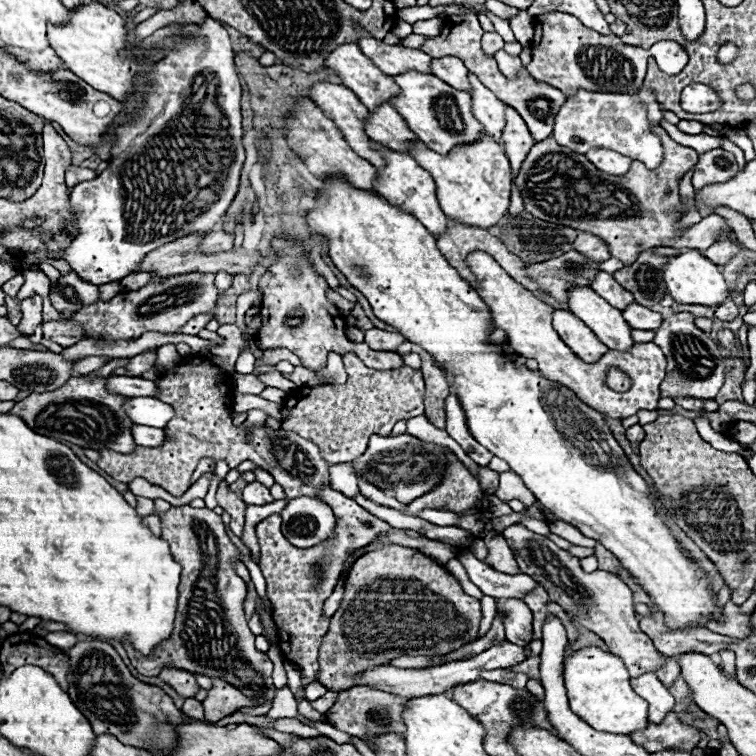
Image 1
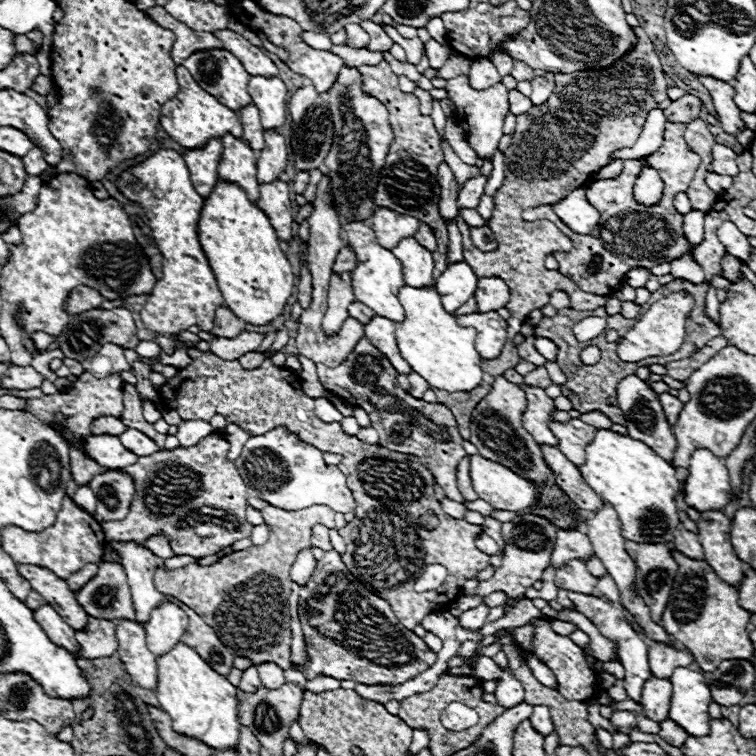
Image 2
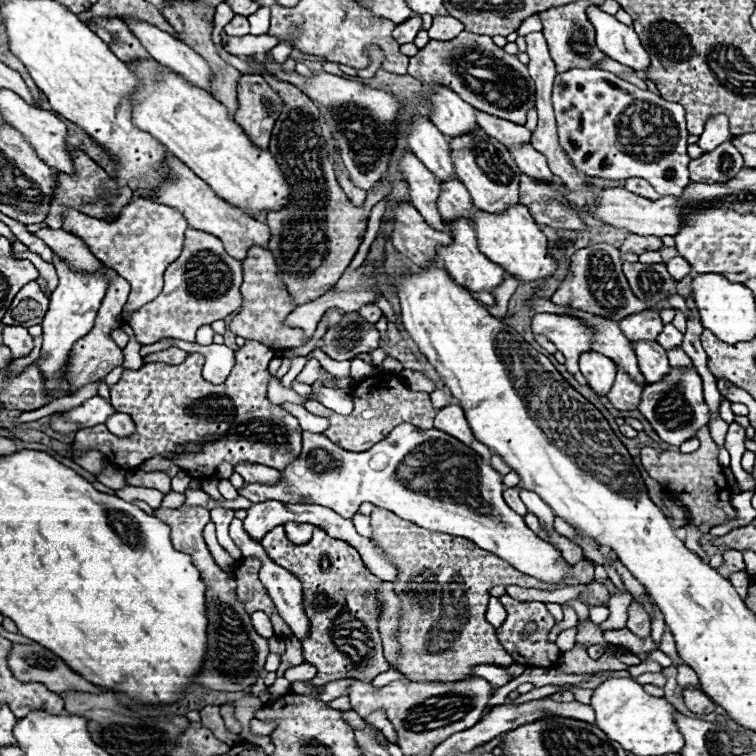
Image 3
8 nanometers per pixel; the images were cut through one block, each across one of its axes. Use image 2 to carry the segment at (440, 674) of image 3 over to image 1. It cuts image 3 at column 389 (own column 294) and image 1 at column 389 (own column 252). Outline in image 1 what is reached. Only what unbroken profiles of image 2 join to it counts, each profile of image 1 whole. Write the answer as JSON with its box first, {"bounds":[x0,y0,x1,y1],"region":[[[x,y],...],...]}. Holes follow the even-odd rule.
{"bounds":[320,546,480,692],"region":[[[404,546],[366,552],[348,572],[344,600],[320,644],[320,682],[328,690],[340,692],[356,686],[354,680],[360,672],[390,664],[402,654],[438,656],[454,652],[476,640],[480,618],[480,602],[464,594],[454,576],[424,552]]]}

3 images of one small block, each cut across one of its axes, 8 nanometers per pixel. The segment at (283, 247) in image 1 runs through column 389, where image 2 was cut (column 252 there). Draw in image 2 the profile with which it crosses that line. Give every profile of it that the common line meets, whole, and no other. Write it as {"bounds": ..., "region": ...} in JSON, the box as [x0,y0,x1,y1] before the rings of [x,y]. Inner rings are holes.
{"bounds":[242,352,266,370],"region":[[[248,352],[242,356],[242,368],[244,370],[254,370],[266,360],[266,352]]]}

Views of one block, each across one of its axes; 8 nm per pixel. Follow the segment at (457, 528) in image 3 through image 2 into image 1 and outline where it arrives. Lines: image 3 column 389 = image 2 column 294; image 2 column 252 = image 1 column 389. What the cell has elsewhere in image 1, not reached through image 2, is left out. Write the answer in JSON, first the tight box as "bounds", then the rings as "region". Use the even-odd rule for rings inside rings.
{"bounds":[352,434,450,504],"region":[[[410,434],[400,436],[378,436],[370,438],[366,452],[352,460],[352,470],[358,478],[374,484],[376,488],[384,490],[388,496],[394,496],[402,504],[410,504],[412,500],[428,494],[440,484],[440,478],[448,466],[448,452],[450,448],[422,442]]]}

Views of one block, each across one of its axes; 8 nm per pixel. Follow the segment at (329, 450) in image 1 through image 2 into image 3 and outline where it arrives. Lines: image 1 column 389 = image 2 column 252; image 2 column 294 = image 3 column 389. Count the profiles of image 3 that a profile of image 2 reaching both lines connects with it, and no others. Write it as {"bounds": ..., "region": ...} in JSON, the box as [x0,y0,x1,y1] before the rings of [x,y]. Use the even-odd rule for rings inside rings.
{"bounds":[304,376,436,452],"region":[[[376,376],[376,378],[368,378],[368,380],[364,380],[364,382],[358,382],[358,384],[356,384],[356,386],[352,386],[352,396],[354,396],[354,412],[352,412],[350,416],[340,416],[340,414],[336,414],[336,412],[332,412],[332,410],[328,410],[328,408],[324,408],[324,406],[322,406],[320,402],[316,402],[316,400],[310,400],[310,402],[306,402],[306,404],[304,404],[304,408],[306,408],[308,412],[312,412],[312,414],[320,414],[320,416],[326,416],[326,418],[330,420],[330,426],[328,426],[328,428],[324,430],[324,434],[326,434],[326,436],[328,436],[328,438],[330,438],[330,440],[332,440],[334,444],[338,444],[340,448],[344,448],[344,450],[352,450],[352,452],[362,452],[362,450],[368,450],[368,448],[372,448],[372,446],[374,446],[376,442],[380,442],[382,438],[386,438],[386,436],[388,436],[388,434],[390,434],[390,432],[394,430],[394,426],[396,426],[396,424],[400,424],[400,422],[408,422],[408,424],[412,424],[412,426],[416,426],[416,428],[420,428],[420,430],[428,430],[428,428],[432,428],[432,422],[434,422],[434,416],[436,416],[436,408],[432,408],[432,400],[430,400],[430,394],[426,394],[426,392],[412,392],[412,390],[408,390],[408,388],[406,388],[406,386],[404,386],[404,384],[402,384],[402,382],[400,382],[400,380],[396,378],[396,376]],[[358,384],[392,384],[392,386],[390,386],[390,388],[372,388],[372,392],[358,392]]]}

